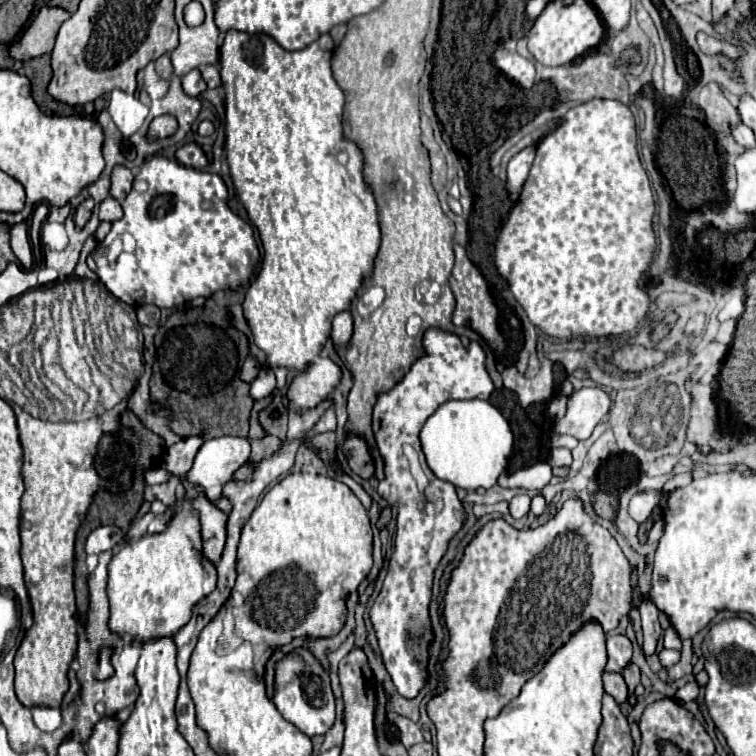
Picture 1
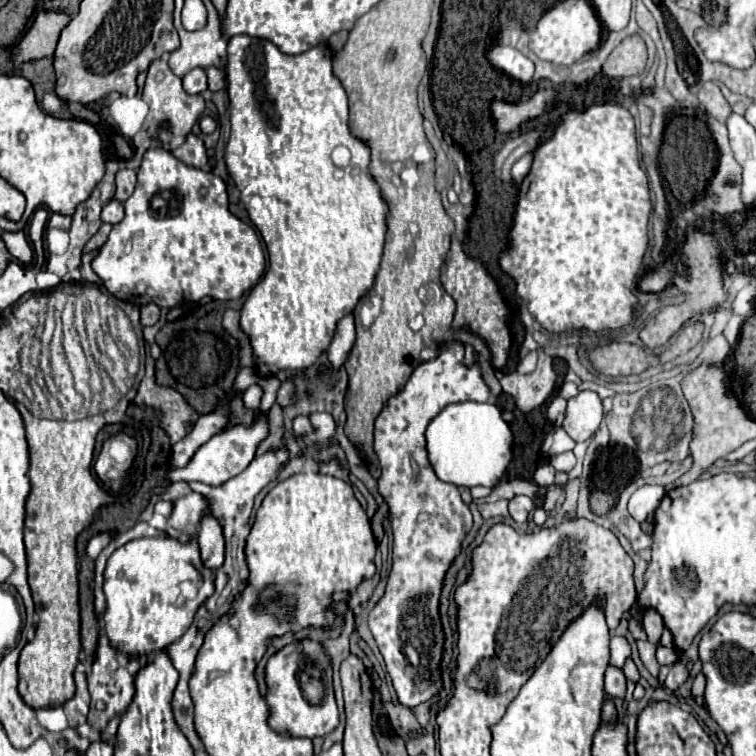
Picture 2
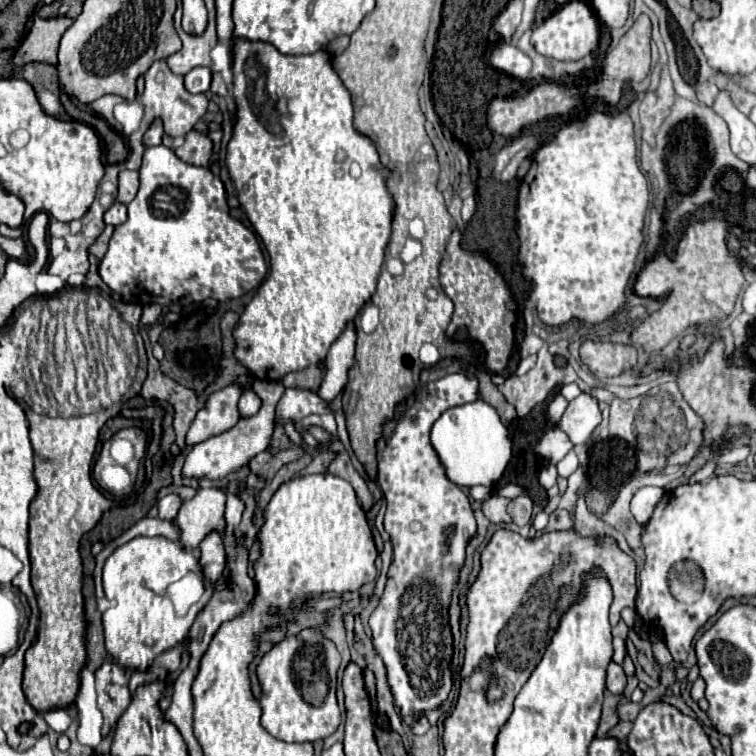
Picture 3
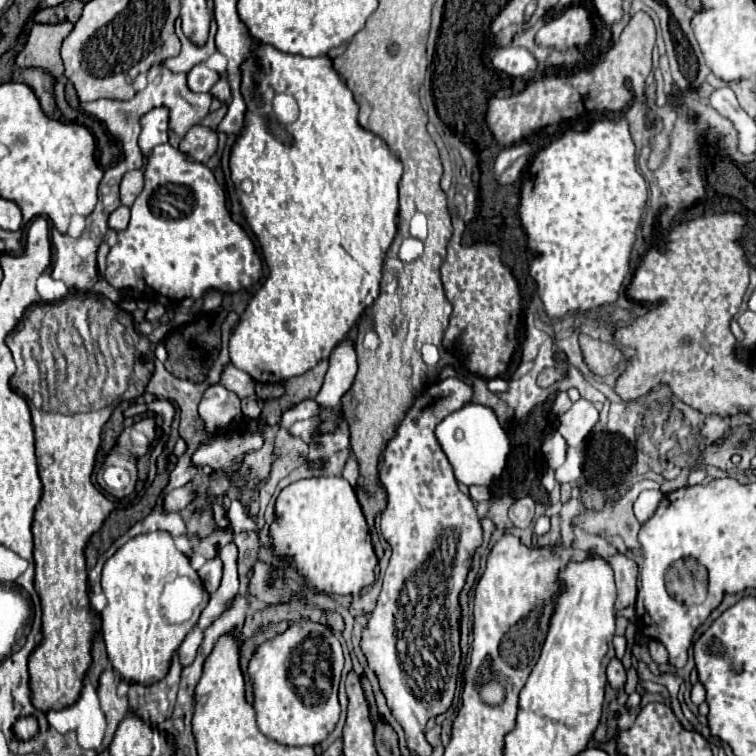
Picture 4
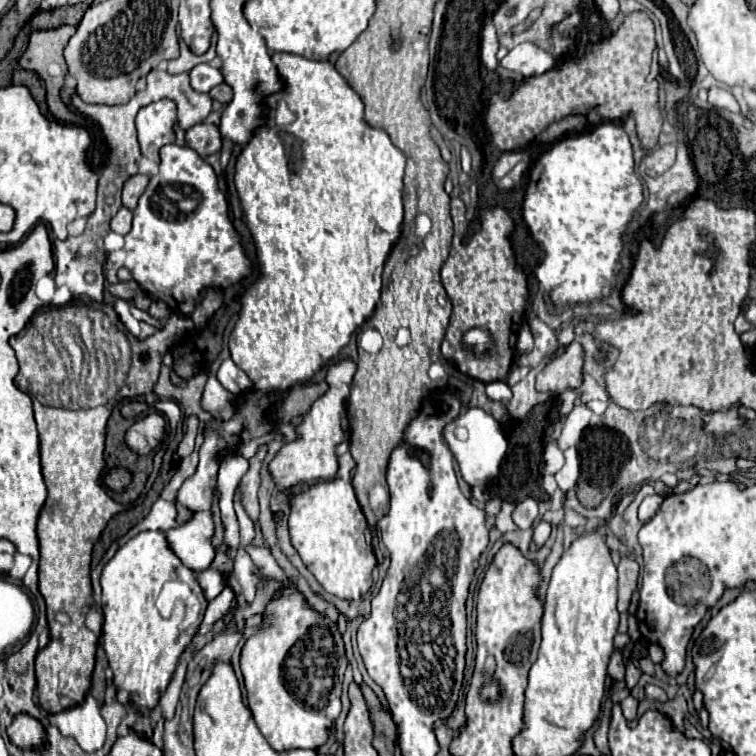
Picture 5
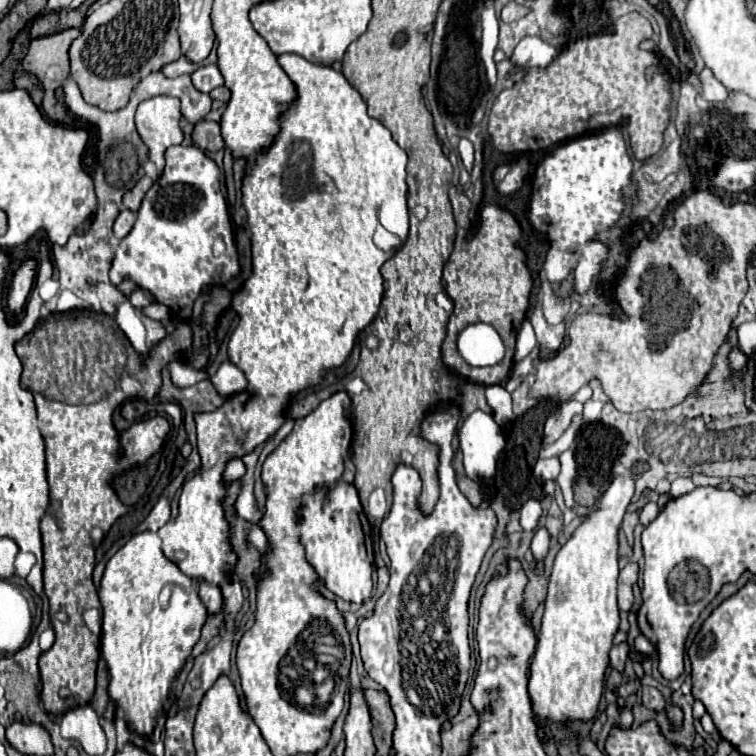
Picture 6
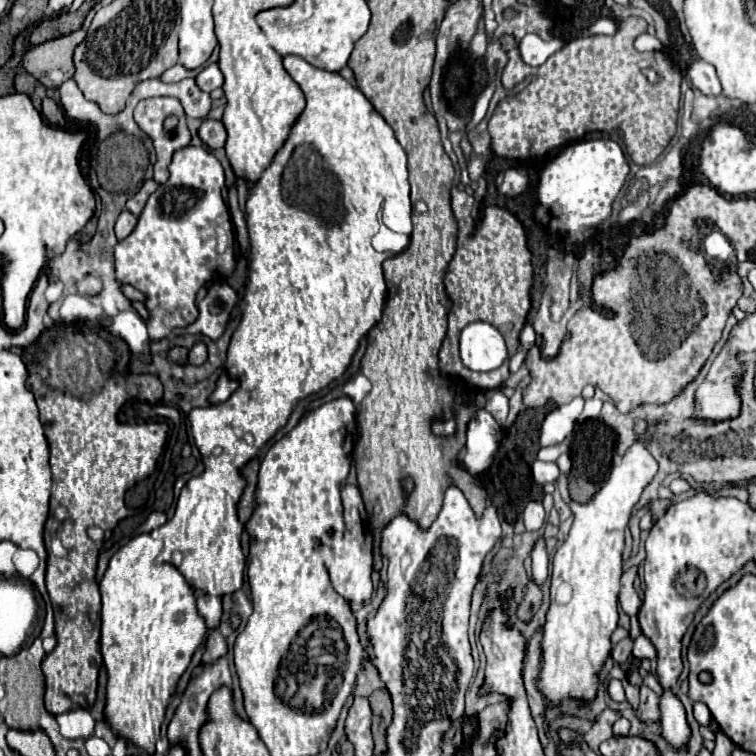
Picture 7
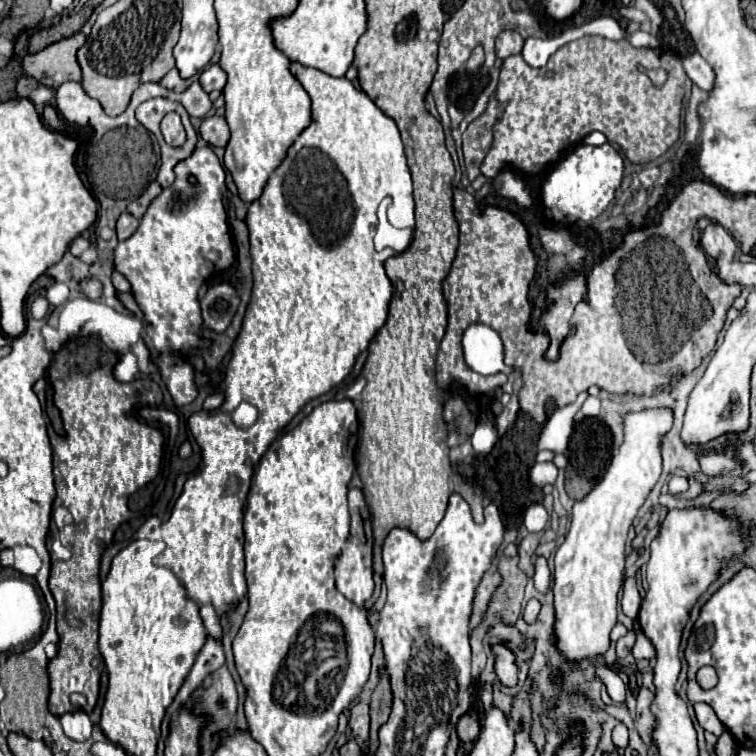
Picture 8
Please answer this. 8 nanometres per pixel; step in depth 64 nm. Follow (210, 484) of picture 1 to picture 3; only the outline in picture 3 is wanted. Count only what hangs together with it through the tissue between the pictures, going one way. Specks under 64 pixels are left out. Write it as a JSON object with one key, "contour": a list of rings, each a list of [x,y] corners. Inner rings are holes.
{"contour":[[[254,380],[252,390],[262,398],[260,412],[256,416],[248,418],[248,420],[240,420],[228,432],[224,432],[220,436],[212,436],[210,440],[204,440],[204,442],[196,444],[194,450],[188,454],[188,458],[184,462],[184,468],[182,468],[184,476],[222,480],[230,472],[236,472],[236,470],[244,468],[256,454],[266,450],[266,446],[268,446],[270,438],[272,438],[272,430],[274,430],[274,408],[276,408],[278,400],[284,394],[284,384],[276,382],[276,380]]]}

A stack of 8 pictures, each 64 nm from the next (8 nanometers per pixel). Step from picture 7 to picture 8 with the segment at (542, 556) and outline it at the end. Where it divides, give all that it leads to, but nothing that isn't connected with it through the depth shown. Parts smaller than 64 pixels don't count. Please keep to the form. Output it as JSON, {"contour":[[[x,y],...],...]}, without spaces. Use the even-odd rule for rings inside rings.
{"contour":[[[536,558],[536,574],[534,574],[534,586],[546,594],[548,592],[548,586],[550,586],[550,570],[548,570],[548,564],[546,564],[546,558]]]}

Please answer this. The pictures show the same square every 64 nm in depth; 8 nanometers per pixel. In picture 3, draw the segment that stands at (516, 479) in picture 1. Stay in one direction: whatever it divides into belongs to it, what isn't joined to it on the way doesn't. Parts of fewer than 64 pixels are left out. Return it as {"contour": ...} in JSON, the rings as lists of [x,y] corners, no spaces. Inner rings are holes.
{"contour":[[[548,464],[544,470],[540,471],[540,485],[543,488],[552,488],[556,484],[556,466]]]}

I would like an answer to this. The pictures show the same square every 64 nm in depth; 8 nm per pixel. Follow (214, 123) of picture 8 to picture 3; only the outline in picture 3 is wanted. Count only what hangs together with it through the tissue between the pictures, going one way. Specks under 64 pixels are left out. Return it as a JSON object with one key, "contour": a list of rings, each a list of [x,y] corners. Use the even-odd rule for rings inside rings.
{"contour":[[[196,130],[188,132],[184,136],[184,144],[176,148],[176,156],[194,166],[208,166],[210,154],[212,154],[212,140]]]}

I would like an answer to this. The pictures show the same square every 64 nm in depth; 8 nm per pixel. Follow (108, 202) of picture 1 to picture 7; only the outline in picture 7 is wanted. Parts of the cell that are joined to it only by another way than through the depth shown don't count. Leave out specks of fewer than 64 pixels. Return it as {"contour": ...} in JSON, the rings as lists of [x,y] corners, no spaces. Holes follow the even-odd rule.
{"contour":[[[124,210],[120,216],[118,216],[118,222],[116,222],[116,238],[118,240],[124,240],[132,230],[134,226],[138,224],[138,218],[134,214],[130,214],[128,210]]]}

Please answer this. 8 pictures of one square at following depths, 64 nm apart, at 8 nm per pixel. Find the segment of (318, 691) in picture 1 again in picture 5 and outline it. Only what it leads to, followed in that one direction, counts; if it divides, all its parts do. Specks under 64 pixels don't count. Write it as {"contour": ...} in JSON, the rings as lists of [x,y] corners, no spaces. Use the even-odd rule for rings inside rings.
{"contour":[[[292,580],[288,584],[280,584],[276,596],[262,614],[262,626],[254,636],[250,636],[244,642],[240,654],[240,670],[244,676],[248,708],[262,736],[276,752],[284,752],[292,748],[316,750],[328,740],[330,728],[342,710],[340,694],[342,694],[342,680],[346,666],[348,666],[348,658],[344,652],[344,640],[338,630],[338,624],[330,620],[326,614],[320,614],[318,610],[310,608],[306,604],[306,596],[296,588]],[[314,678],[332,678],[332,688],[318,698],[318,704],[306,704],[310,684]]]}

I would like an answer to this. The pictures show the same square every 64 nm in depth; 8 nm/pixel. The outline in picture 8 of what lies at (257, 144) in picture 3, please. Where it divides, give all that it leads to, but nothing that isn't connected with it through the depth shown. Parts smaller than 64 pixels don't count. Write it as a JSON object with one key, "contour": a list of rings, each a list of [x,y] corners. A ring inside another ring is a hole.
{"contour":[[[292,62],[292,72],[310,94],[312,124],[288,150],[286,160],[274,170],[262,198],[248,208],[246,224],[250,230],[254,288],[226,368],[226,398],[218,410],[202,410],[190,416],[188,426],[202,448],[204,468],[198,476],[186,480],[168,521],[148,536],[166,544],[164,552],[154,558],[154,564],[170,568],[184,584],[188,596],[198,606],[214,606],[218,616],[236,610],[236,604],[246,596],[243,516],[248,482],[240,486],[238,494],[224,496],[226,480],[232,474],[240,480],[250,480],[254,466],[276,436],[310,400],[330,392],[352,372],[358,354],[368,348],[370,340],[386,322],[392,282],[386,276],[384,262],[394,252],[376,252],[372,244],[378,232],[377,210],[382,198],[392,196],[387,210],[392,226],[412,228],[412,238],[415,228],[413,182],[396,122],[346,78],[334,78],[296,62]],[[242,400],[252,402],[260,412],[256,424],[248,430],[236,428],[232,422],[232,412]]]}

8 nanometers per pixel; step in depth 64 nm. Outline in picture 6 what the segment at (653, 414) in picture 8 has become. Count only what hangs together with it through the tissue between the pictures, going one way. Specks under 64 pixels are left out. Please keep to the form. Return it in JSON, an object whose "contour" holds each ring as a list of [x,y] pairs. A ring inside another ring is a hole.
{"contour":[[[636,464],[624,474],[614,474],[608,490],[600,496],[596,510],[582,518],[580,526],[554,558],[540,638],[528,682],[540,738],[540,718],[554,722],[590,720],[598,710],[604,688],[604,672],[608,666],[608,652],[620,624],[617,604],[620,570],[618,532],[626,508],[636,492],[636,480],[642,472],[646,472],[646,464]]]}

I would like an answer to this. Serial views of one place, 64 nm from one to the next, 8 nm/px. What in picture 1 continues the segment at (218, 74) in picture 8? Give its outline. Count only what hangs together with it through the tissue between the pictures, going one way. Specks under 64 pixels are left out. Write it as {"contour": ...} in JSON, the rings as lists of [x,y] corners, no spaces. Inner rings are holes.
{"contour":[[[200,70],[188,72],[188,74],[182,78],[182,88],[184,88],[184,92],[190,94],[190,96],[200,96],[200,94],[206,90],[206,82],[204,82]]]}

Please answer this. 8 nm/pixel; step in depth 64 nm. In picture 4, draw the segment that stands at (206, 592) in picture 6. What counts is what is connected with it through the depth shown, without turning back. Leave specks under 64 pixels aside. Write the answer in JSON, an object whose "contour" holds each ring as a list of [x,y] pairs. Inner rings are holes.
{"contour":[[[220,558],[208,560],[208,562],[198,570],[198,576],[200,576],[204,588],[208,590],[208,594],[216,592],[218,586],[220,586],[220,578],[222,578],[222,562],[220,562]]]}

